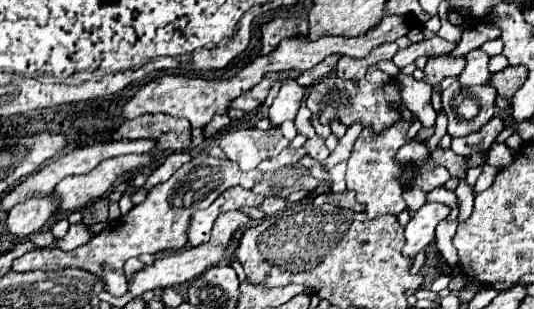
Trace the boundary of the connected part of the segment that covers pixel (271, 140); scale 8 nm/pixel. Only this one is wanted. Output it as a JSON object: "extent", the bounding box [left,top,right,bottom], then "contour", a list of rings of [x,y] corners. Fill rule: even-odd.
{"extent":[219,128,289,172],"contour":[[[239,128],[229,130],[219,140],[221,150],[225,156],[239,164],[243,172],[257,168],[257,164],[265,158],[277,156],[283,148],[289,146],[289,140],[283,138],[279,128],[271,130],[257,130],[257,128]]]}

